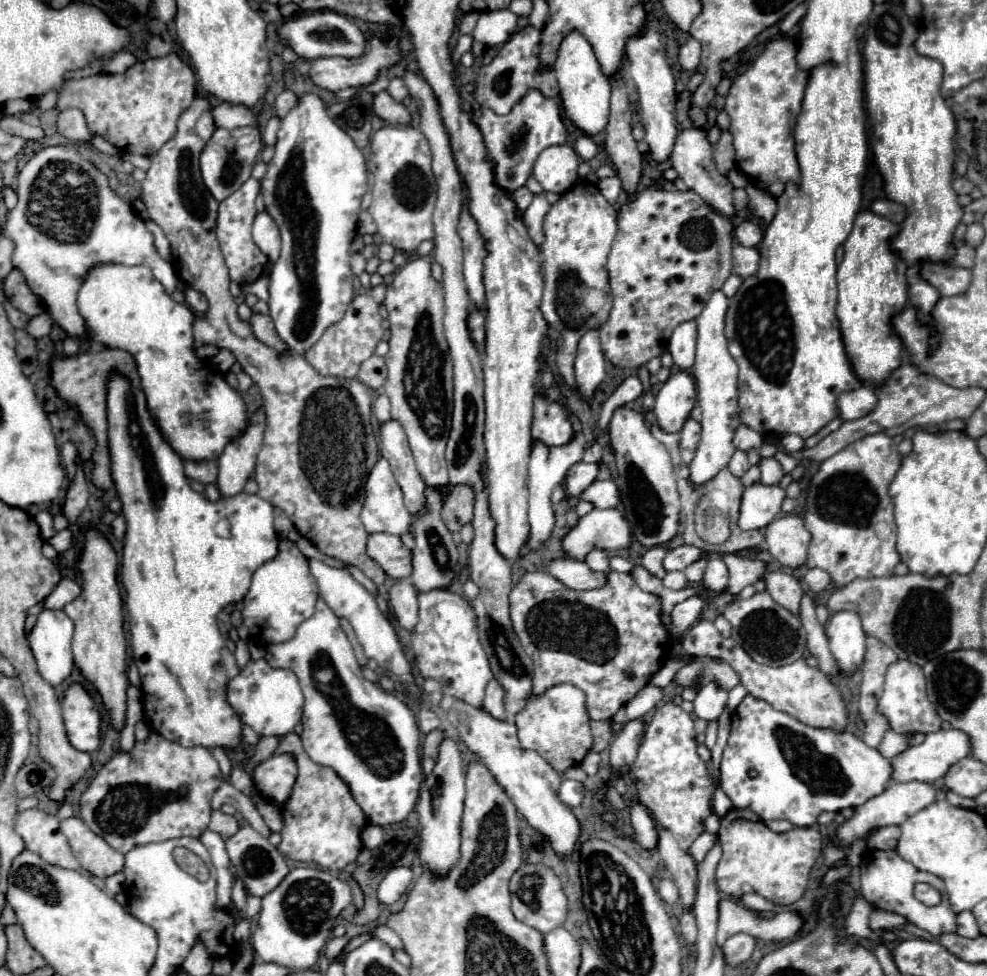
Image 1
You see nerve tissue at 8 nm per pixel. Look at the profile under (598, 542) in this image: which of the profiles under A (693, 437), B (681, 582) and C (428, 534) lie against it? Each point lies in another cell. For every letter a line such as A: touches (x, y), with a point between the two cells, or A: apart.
A: apart
B: apart
C: apart

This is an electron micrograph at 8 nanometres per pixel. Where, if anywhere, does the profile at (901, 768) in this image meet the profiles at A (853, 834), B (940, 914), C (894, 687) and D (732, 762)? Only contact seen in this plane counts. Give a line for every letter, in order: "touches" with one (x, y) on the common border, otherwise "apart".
A: touches (913, 780)
B: apart
C: touches (935, 731)
D: touches (891, 770)

